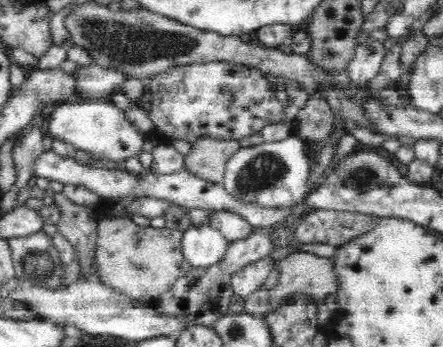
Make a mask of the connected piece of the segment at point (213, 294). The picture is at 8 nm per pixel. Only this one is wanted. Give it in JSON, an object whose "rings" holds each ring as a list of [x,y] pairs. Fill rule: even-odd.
{"rings":[[[257,229],[255,236],[245,240],[245,242],[237,242],[237,244],[229,245],[229,250],[225,254],[225,258],[215,266],[209,269],[193,270],[185,276],[179,278],[173,288],[165,292],[156,302],[149,304],[155,310],[155,315],[163,315],[167,319],[175,319],[183,325],[183,330],[190,326],[207,327],[213,329],[217,321],[224,319],[224,316],[229,314],[229,306],[231,306],[231,298],[233,292],[231,290],[230,280],[237,272],[261,262],[261,260],[269,258],[269,255],[274,251],[269,234],[273,229]]]}

